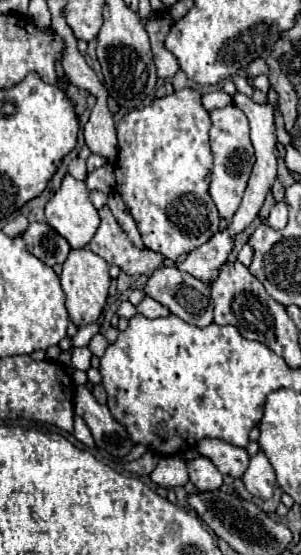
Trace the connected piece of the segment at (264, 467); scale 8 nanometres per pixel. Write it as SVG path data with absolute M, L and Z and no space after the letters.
M257 452L251 462L247 472L243 474L243 482L245 488L261 500L269 500L273 496L273 490L277 488L277 480L275 480L275 472L271 462L267 460L267 456L263 452Z

